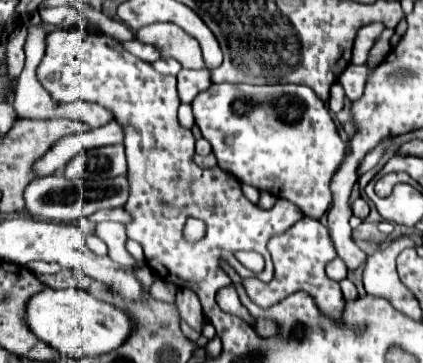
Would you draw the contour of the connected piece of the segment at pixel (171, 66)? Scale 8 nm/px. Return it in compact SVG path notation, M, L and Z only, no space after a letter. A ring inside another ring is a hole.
M158 59L154 63L154 69L162 71L162 73L168 73L168 75L178 75L178 71L182 69L182 65L178 61L174 61L174 59Z

